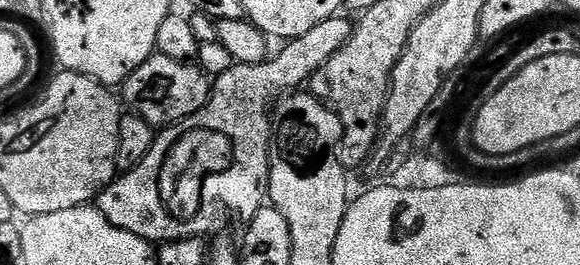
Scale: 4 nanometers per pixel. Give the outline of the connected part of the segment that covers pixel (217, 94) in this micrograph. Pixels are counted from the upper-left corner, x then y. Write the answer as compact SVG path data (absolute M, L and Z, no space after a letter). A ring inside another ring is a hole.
M335 17L328 21L320 21L316 29L308 29L304 37L296 37L285 44L286 47L278 56L267 58L265 63L244 65L235 63L228 73L217 76L210 88L210 97L205 105L184 120L173 126L167 126L155 138L152 149L148 149L148 157L136 165L136 169L121 172L105 189L99 193L96 206L113 227L124 229L128 233L136 233L136 237L145 239L151 245L175 243L181 239L199 238L190 227L184 231L182 225L176 225L170 217L176 213L164 199L164 185L160 185L160 177L164 177L166 161L172 158L175 149L180 149L180 141L186 139L190 129L194 127L210 127L226 131L236 139L240 161L246 165L256 165L264 171L264 147L272 147L272 108L287 93L294 93L298 87L311 79L341 47L350 39L352 23L343 17Z

